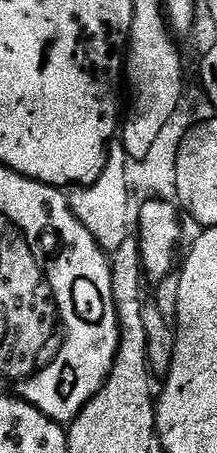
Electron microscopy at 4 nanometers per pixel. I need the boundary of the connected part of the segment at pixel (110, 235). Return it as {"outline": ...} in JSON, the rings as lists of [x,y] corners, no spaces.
{"outline":[[[121,143],[111,144],[102,174],[91,185],[71,188],[68,193],[70,210],[107,253],[116,251],[130,235],[128,225],[132,223],[132,206],[128,197],[127,172],[128,158],[124,147]]]}

